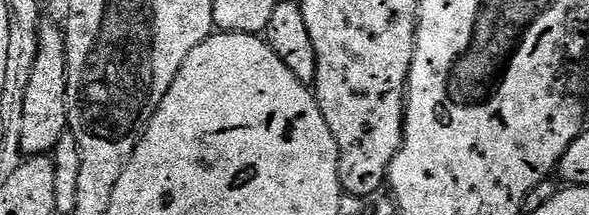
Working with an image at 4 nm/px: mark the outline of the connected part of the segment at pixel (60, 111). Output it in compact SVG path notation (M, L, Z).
M49 21L42 22L37 33L37 52L29 80L25 86L23 97L23 129L19 133L19 145L22 156L49 155L59 145L59 137L67 134L69 122L67 121L67 49L65 48L65 33L60 26L57 27Z

